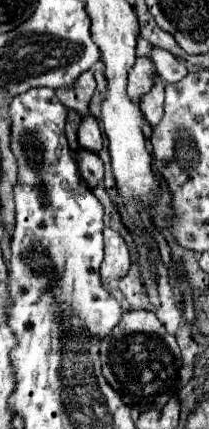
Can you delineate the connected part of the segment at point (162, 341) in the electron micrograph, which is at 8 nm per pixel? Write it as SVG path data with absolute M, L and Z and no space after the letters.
M125 311L117 327L105 339L101 339L99 353L103 377L113 389L121 393L123 401L135 411L145 411L151 407L163 409L165 401L169 401L173 391L179 391L179 369L183 365L181 353L175 337L167 333L167 329L153 311Z

